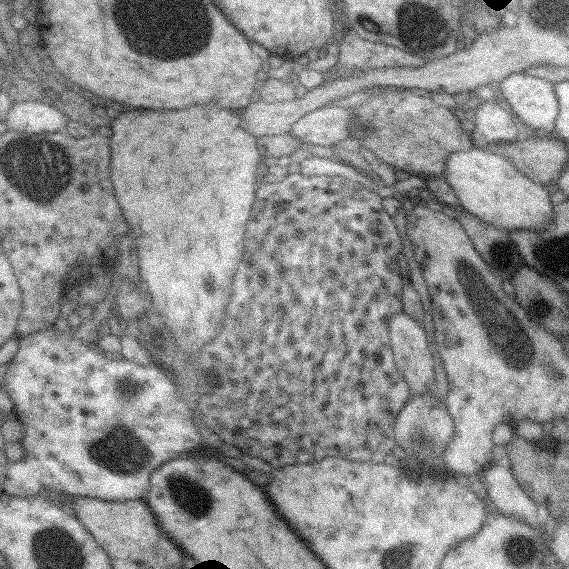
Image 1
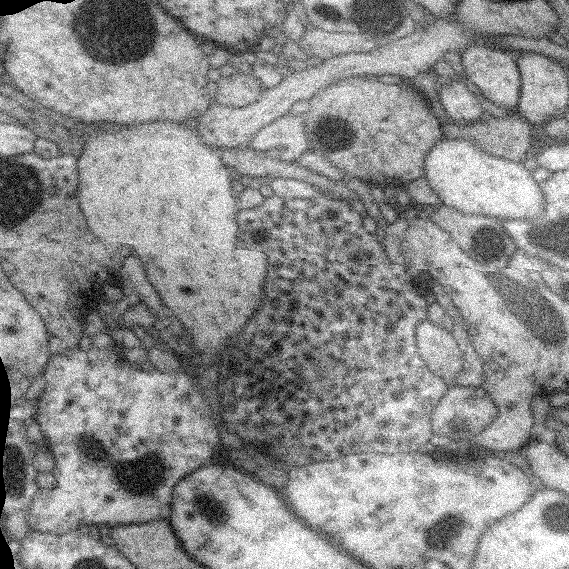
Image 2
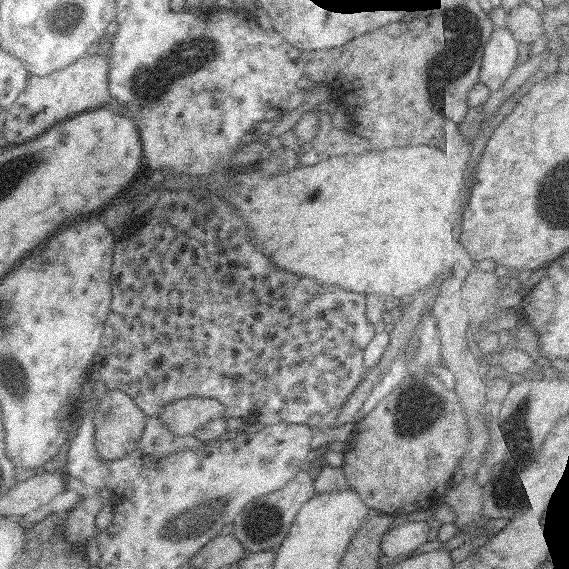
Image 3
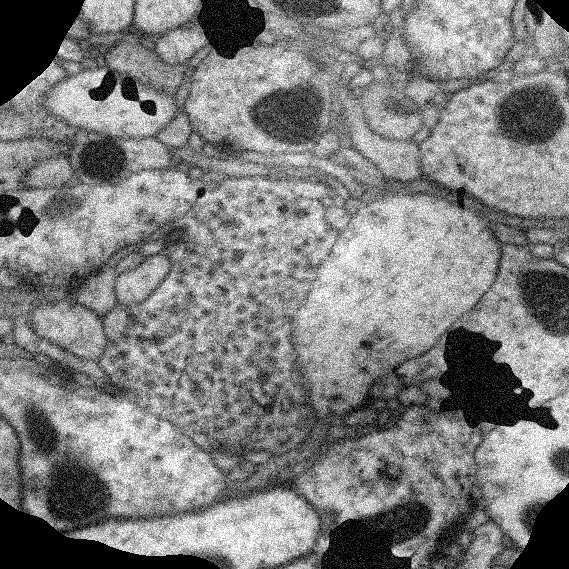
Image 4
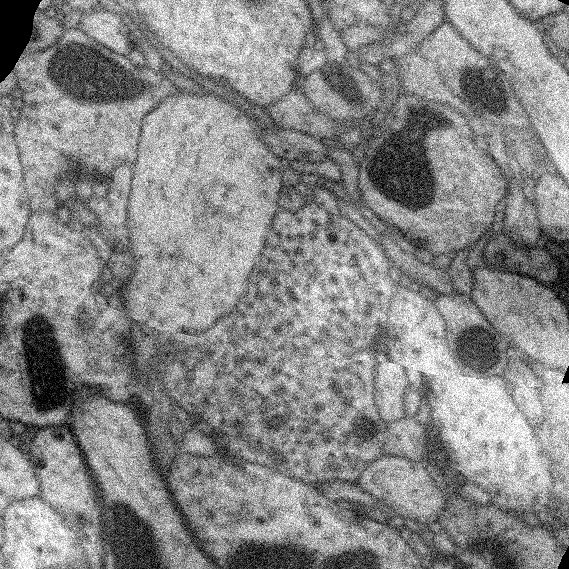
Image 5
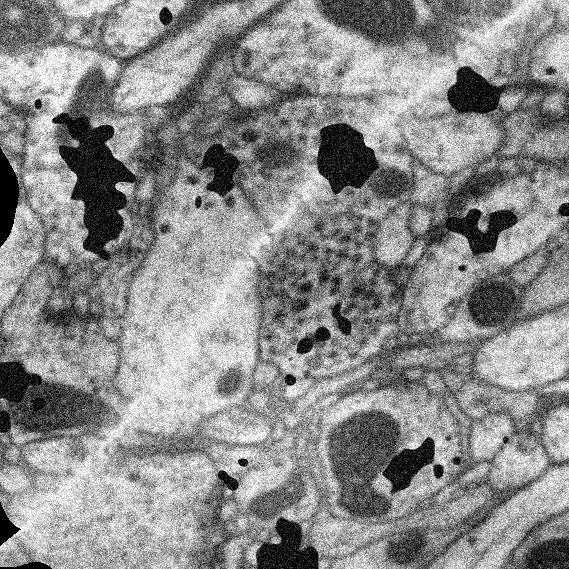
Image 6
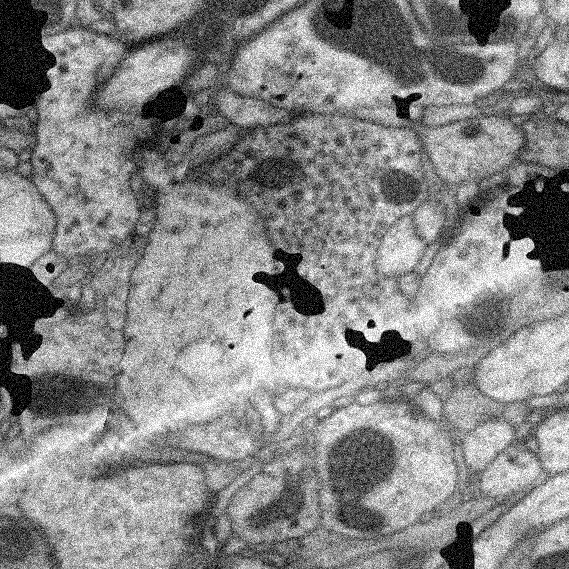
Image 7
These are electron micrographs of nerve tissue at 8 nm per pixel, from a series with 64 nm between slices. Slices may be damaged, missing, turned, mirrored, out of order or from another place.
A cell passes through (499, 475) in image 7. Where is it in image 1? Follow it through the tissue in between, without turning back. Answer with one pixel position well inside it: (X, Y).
(532, 99)

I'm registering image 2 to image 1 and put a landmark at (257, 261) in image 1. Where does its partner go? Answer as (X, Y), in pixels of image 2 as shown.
(276, 278)

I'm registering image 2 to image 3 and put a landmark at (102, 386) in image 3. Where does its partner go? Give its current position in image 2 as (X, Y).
(434, 437)

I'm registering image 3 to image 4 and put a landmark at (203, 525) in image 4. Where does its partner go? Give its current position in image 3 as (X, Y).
(55, 203)

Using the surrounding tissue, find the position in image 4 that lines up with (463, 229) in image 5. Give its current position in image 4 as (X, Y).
(206, 100)

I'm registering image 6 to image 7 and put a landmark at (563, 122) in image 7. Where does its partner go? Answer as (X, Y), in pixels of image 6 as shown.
(552, 117)

